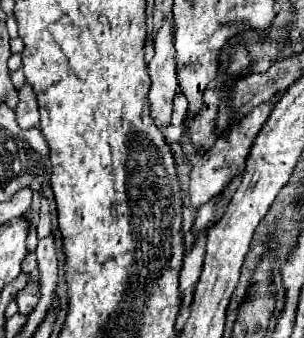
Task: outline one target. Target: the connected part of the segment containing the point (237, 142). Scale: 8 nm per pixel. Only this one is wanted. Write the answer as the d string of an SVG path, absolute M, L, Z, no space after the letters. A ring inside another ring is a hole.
M261 104L257 106L251 114L247 114L239 126L233 128L233 132L229 134L229 138L221 138L215 142L215 146L203 154L197 162L193 162L191 166L191 174L189 174L189 198L191 198L191 206L199 208L201 204L209 202L215 194L219 194L223 190L223 186L237 174L243 172L243 166L247 156L249 155L250 148L255 140L255 136L259 134L259 130L263 128L267 116L271 112L271 104Z

